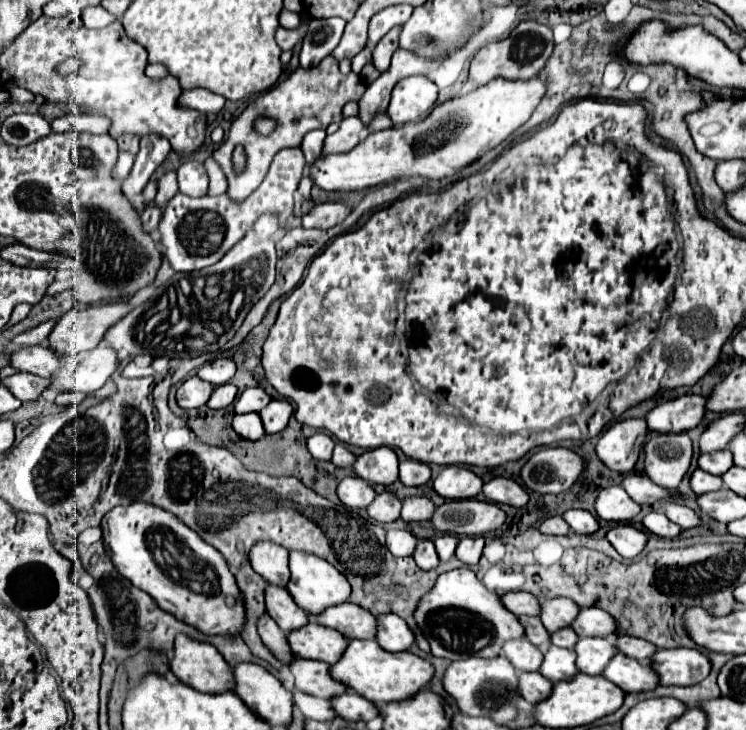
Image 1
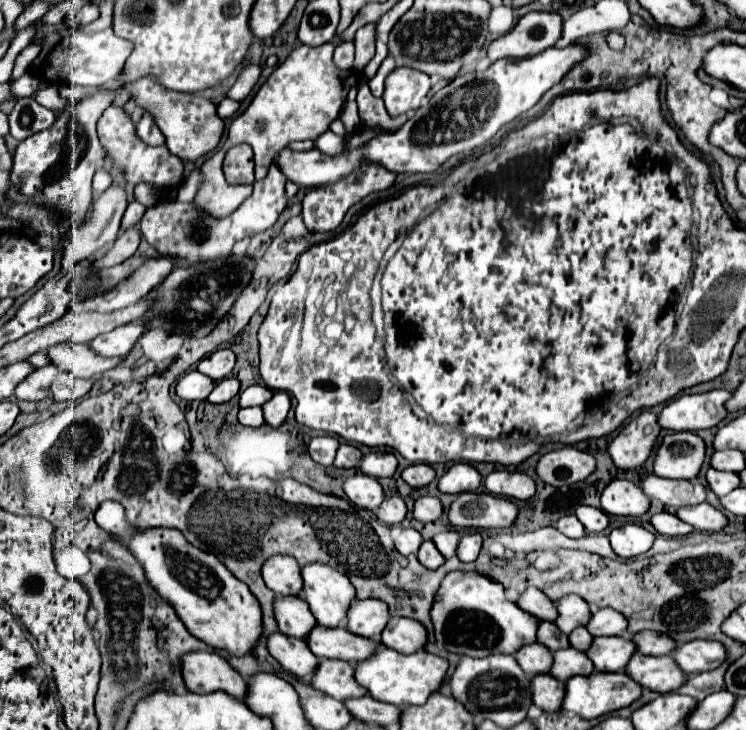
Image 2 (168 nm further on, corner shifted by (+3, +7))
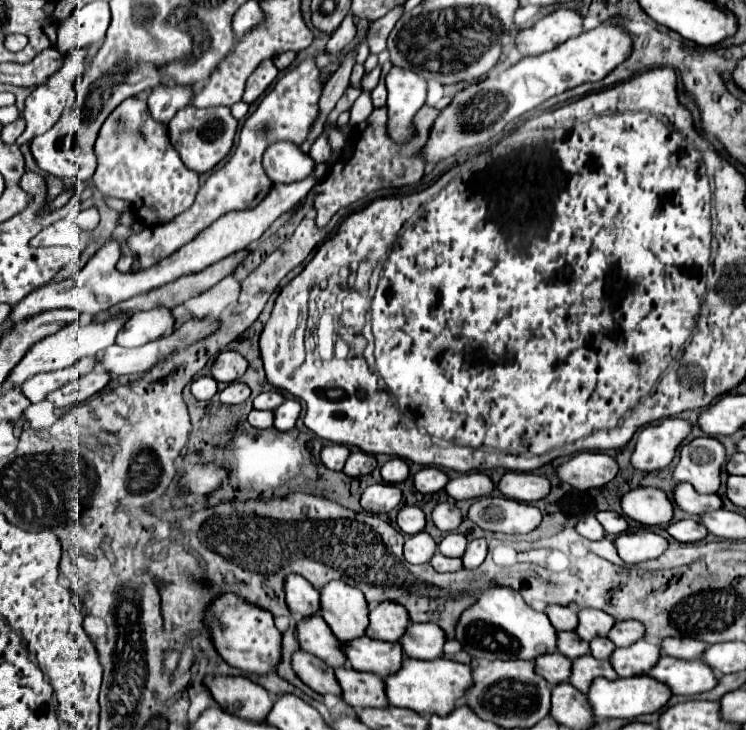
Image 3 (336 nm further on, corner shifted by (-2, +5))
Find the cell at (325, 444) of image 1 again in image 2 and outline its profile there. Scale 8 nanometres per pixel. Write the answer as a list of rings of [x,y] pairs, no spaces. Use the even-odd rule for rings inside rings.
[[[316,436],[310,440],[310,446],[308,446],[308,452],[310,456],[322,464],[322,466],[330,466],[334,462],[334,456],[336,456],[336,450],[338,450],[338,440],[334,436]]]

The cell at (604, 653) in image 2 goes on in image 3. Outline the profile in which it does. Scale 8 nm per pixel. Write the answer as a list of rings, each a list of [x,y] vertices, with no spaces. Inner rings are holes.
[[[639,640],[629,648],[617,648],[613,652],[611,664],[621,678],[629,678],[647,674],[649,668],[653,668],[659,662],[659,658],[661,658],[661,646]]]

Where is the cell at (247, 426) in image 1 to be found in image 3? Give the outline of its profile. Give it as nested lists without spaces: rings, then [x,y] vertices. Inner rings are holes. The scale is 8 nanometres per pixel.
[[[251,410],[249,414],[249,424],[255,428],[271,428],[273,426],[273,412],[265,412],[265,410]]]

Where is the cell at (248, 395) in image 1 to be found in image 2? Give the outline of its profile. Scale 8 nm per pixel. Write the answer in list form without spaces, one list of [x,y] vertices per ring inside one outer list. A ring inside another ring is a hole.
[[[254,384],[254,386],[248,386],[242,394],[240,394],[240,408],[246,408],[246,406],[262,406],[264,402],[268,402],[272,398],[272,390],[266,388],[266,386],[260,386],[260,384]]]

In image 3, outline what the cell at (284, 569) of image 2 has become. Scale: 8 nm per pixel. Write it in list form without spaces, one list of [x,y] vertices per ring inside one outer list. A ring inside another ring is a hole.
[[[291,574],[289,580],[285,580],[285,594],[287,594],[287,606],[295,620],[303,620],[319,614],[321,610],[319,592],[305,578]]]

